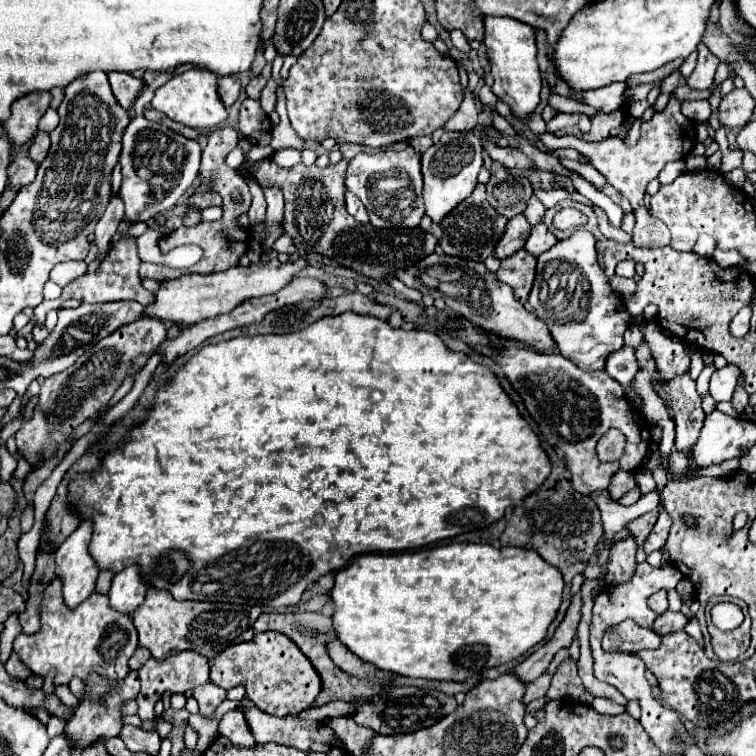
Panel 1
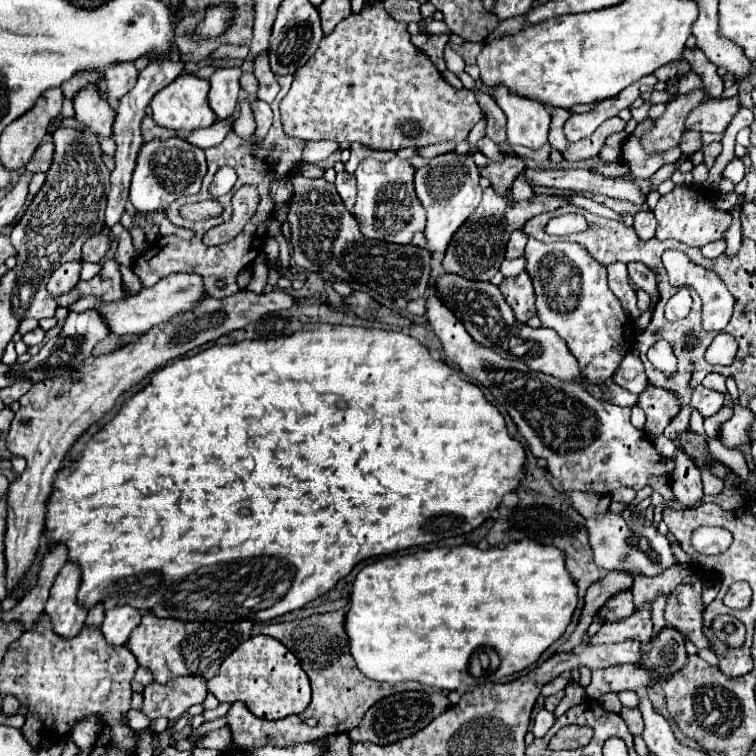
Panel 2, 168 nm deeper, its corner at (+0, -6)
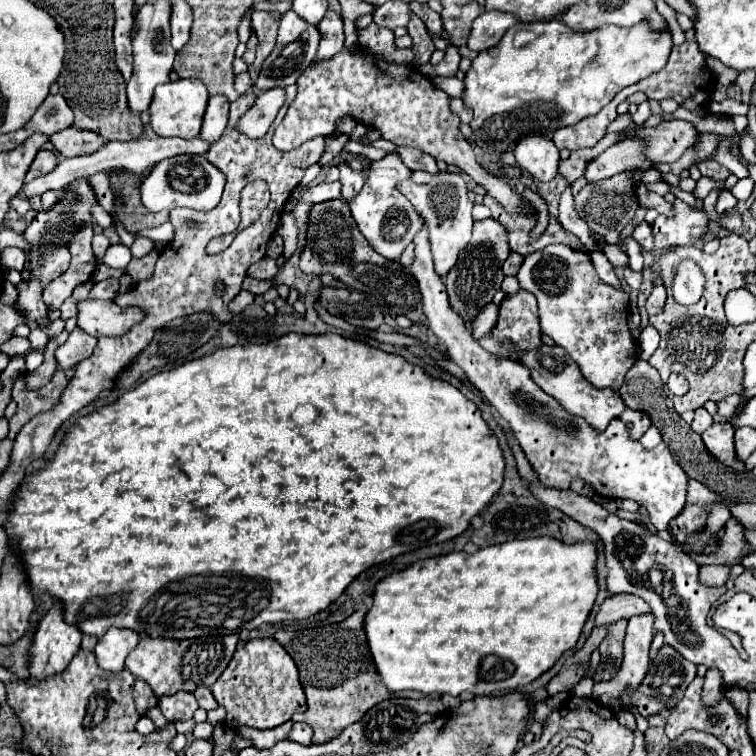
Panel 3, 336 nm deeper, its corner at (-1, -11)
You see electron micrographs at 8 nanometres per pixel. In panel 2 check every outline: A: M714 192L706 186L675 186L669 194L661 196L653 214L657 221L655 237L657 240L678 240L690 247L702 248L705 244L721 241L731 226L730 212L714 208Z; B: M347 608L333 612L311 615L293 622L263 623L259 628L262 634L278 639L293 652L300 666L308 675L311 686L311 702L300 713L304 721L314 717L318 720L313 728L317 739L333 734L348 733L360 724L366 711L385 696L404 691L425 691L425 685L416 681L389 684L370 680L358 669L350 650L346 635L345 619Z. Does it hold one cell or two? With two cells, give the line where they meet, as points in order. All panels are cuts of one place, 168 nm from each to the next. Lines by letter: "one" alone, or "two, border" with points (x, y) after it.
A: one
B: one

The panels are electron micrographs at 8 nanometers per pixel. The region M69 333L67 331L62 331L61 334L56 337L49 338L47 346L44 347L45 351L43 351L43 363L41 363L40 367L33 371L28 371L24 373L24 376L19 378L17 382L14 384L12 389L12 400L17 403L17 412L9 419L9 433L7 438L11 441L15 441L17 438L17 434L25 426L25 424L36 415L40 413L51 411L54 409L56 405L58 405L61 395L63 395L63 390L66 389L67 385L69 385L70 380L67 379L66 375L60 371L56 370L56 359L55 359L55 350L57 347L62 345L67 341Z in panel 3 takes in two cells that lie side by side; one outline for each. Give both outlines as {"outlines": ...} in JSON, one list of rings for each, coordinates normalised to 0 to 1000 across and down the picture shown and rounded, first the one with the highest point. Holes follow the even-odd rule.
{"outlines":[[[[82,438],[81,442],[74,446],[65,447],[62,458],[58,459],[60,464],[57,464],[57,480],[54,480],[53,485],[44,491],[37,491],[32,493],[29,497],[32,511],[36,517],[50,517],[53,512],[57,512],[62,508],[63,504],[67,504],[70,500],[70,495],[74,495],[74,475],[73,475],[73,463],[75,459],[82,456],[89,451],[91,440],[89,438]]],[[[79,491],[70,495],[67,504],[53,512],[50,517],[36,517],[29,499],[22,503],[16,515],[16,529],[22,533],[22,545],[12,554],[12,573],[9,579],[20,583],[22,574],[33,561],[53,546],[67,544],[77,536],[83,516],[93,503]]]]}

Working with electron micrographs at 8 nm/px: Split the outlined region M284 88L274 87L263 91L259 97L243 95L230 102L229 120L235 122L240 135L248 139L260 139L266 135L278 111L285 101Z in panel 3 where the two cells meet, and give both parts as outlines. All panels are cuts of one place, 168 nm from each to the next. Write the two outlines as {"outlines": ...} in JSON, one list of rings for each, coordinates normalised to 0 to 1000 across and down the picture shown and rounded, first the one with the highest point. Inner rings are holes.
{"outlines":[[[[362,115],[348,120],[343,128],[336,130],[333,142],[311,160],[313,175],[328,184],[344,184],[351,180],[368,147],[372,146],[377,128],[376,116]]],[[[321,126],[313,131],[313,134],[304,135],[304,151],[303,159],[311,161],[316,157],[317,152],[327,148],[329,143],[333,142],[336,136],[337,127],[331,126]]]]}

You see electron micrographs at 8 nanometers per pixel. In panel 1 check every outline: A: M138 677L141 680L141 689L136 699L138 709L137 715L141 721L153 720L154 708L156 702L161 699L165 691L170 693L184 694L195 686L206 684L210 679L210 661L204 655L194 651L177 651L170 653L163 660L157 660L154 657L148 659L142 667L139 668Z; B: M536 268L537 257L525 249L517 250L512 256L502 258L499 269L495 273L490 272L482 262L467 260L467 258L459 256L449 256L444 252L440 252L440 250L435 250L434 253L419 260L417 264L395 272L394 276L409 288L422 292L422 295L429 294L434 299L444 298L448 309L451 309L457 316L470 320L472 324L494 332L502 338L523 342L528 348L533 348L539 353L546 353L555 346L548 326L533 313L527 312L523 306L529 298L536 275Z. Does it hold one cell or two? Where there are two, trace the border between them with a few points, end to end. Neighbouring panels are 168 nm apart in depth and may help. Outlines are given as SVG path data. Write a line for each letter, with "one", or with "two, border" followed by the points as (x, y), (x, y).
A: one
B: two, border (495, 273), (499, 280), (511, 288), (513, 295), (522, 304)

